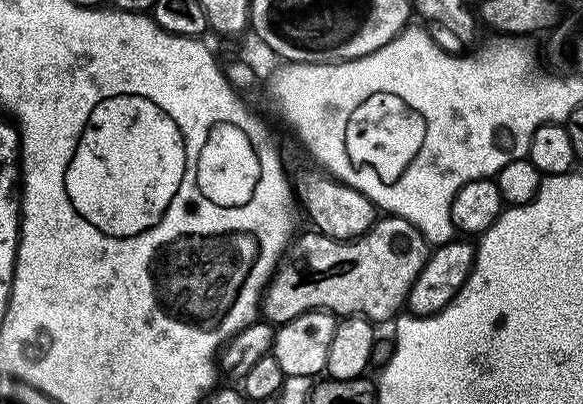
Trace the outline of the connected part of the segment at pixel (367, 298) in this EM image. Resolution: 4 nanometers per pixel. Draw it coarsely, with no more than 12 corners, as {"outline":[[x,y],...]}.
{"outline":[[408,220],[341,242],[291,241],[260,299],[266,322],[304,313],[379,324],[428,257]]}

